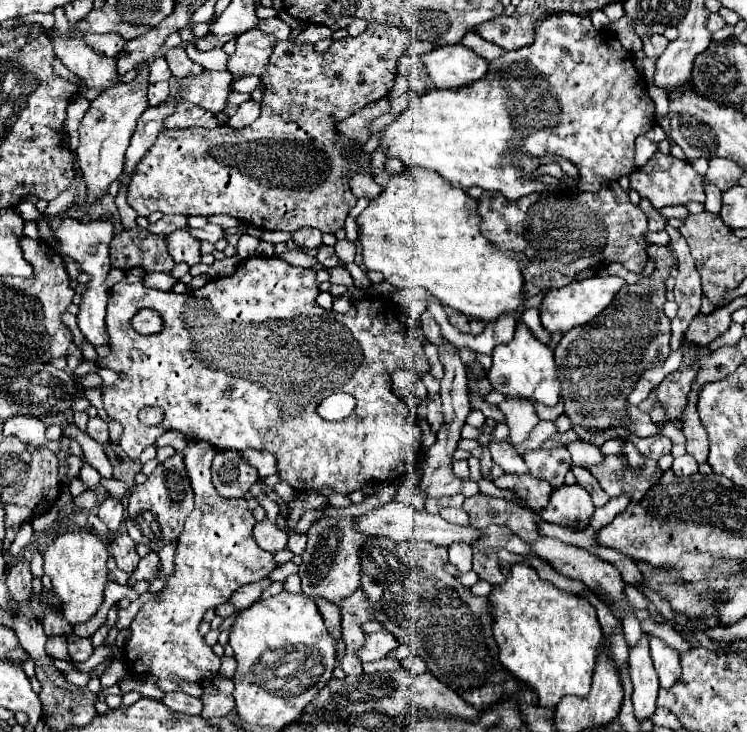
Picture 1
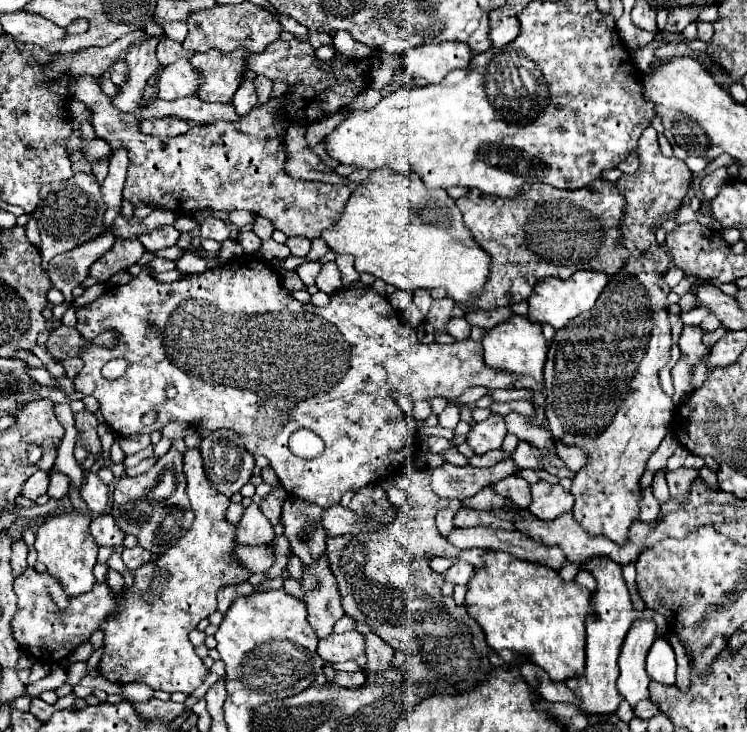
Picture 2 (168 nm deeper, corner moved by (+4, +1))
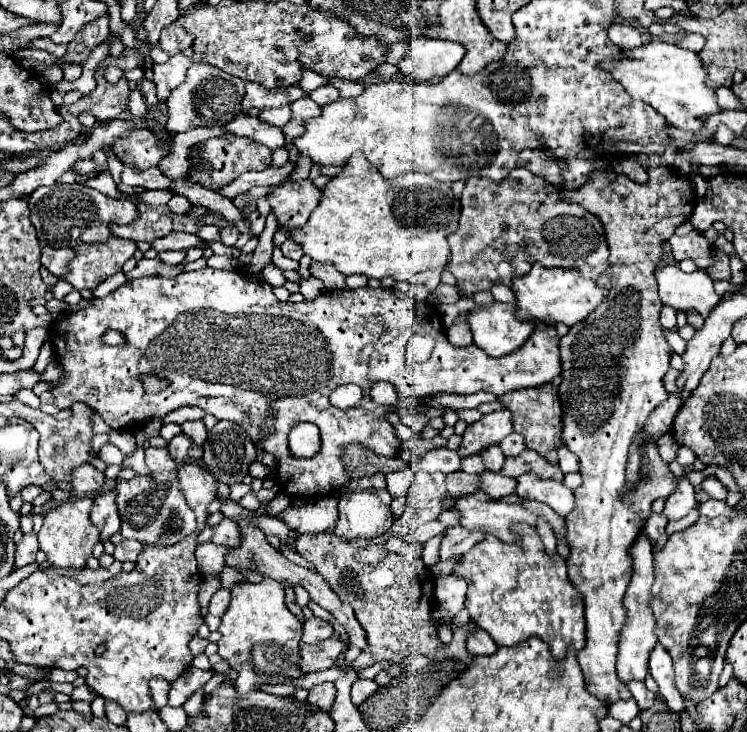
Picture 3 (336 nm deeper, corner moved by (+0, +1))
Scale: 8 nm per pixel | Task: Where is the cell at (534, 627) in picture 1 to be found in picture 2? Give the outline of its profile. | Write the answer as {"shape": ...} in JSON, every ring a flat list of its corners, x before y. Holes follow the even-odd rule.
{"shape":[[490,550,484,556,484,562,486,562,486,568,476,570,476,574,468,582,466,604,468,604,468,612,484,628,486,642,490,644,490,648,496,652,508,648,522,656,528,656,536,666,544,668,554,682,564,682,564,680,582,676,582,670,586,664,584,662,586,660,586,656,584,656,586,624,584,622,590,614,592,594,586,588,580,588,572,582,564,582,558,576,558,572,554,572,552,568,524,562,520,558,510,556,508,552]]}

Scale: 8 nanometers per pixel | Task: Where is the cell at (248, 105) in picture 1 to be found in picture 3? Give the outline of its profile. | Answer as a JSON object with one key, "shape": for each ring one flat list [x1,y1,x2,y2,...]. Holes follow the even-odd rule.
{"shape":[[248,82,246,84,246,94,242,100,242,108,250,110,250,108,258,108,258,110,266,110,266,108,280,108,284,104,292,104,296,100,309,96,300,86,282,86,282,88,262,88,260,84]]}

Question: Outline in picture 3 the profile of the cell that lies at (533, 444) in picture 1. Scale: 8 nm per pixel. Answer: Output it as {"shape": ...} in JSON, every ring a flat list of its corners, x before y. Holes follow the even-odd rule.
{"shape":[[474,454,474,456,466,456,464,460,462,460,462,468,460,468,462,472,468,472,468,474,480,474,480,472,484,472,484,468,482,468,482,458,478,456,478,454]]}

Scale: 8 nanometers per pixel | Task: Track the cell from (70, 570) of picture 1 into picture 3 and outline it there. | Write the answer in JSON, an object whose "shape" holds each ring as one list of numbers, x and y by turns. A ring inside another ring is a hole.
{"shape":[[82,496,82,498,72,498,66,500,54,508,50,508,44,516,44,524,38,532,38,542,40,550,46,552,48,562,56,568,84,568,86,560,92,556,94,546,100,540,100,530,90,522,90,508,92,508,92,498]]}

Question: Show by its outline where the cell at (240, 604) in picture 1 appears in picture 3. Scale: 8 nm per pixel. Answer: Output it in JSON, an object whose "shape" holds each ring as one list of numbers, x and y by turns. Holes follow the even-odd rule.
{"shape":[[220,588,212,600,210,600,210,606,208,606,208,612,212,616,222,616,222,612,226,610,226,604,230,604,230,592,226,588]]}

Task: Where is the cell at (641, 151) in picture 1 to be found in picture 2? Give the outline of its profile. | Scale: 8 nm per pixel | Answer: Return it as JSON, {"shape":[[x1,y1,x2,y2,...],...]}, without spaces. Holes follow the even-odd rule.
{"shape":[[632,150,632,152,628,154,628,158,626,158,622,164,618,164,618,168,620,168,622,172,626,172,626,174,636,172,636,170,638,170,638,152]]}

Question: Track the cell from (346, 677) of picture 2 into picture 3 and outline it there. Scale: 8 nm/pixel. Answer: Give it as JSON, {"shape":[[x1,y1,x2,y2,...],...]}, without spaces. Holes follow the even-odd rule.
{"shape":[[356,680,354,688,352,688,352,700,354,700,354,704,360,706,376,690,378,690,378,684,374,680]]}

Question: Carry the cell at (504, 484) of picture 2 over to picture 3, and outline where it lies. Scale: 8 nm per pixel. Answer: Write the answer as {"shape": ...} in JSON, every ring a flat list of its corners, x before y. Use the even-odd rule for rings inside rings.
{"shape":[[482,472,480,478,482,478,480,490,486,492,486,494,488,494,490,498,494,498,494,500,514,494,514,484,516,484,514,478,500,476,500,474,492,474,492,472]]}

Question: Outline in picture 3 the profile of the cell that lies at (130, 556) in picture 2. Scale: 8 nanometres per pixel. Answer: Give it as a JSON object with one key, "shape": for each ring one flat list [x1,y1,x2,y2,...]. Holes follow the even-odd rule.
{"shape":[[122,540,120,544,116,544,114,558,120,560,120,562,136,560,136,558,138,558,138,556,136,556,138,550,142,550,142,542,138,542,138,540]]}

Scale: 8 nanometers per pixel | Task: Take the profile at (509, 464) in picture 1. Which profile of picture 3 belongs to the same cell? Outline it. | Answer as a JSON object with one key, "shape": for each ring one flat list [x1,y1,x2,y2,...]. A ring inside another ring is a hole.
{"shape":[[496,410,492,414,482,416,472,426,468,424,466,432,462,434,462,444,456,452,460,458,466,458,470,454,478,454,484,448,498,444,510,432,512,432,510,412,508,410]]}

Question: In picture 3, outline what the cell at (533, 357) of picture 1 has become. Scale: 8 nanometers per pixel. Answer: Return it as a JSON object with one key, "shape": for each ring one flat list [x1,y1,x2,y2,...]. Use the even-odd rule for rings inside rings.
{"shape":[[496,300,490,306,476,306,468,314,468,324,474,334,474,344,492,358,520,348,536,328,536,322,514,316,512,302]]}

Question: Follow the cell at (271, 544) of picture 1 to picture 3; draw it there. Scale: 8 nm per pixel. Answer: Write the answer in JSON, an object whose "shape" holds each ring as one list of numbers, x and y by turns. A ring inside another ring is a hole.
{"shape":[[224,518,218,526,212,528,210,542,214,542,214,544,232,546,232,544,238,544,238,540,240,540,240,532,238,532,236,524,230,518]]}

